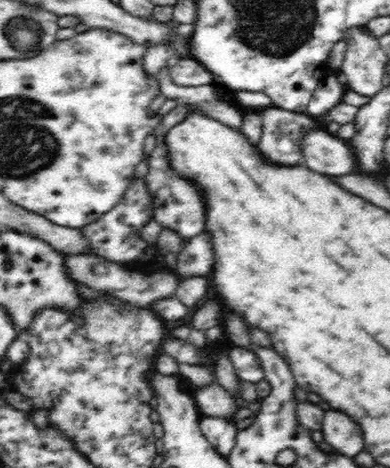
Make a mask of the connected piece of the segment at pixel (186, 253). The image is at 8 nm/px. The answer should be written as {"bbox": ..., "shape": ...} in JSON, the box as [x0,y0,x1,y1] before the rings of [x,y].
{"bbox":[169,233,215,279],"shape":[[[200,233],[194,238],[186,240],[185,247],[177,255],[177,269],[169,273],[178,279],[189,276],[209,276],[215,263],[215,253],[213,253],[213,243],[211,235]]]}

